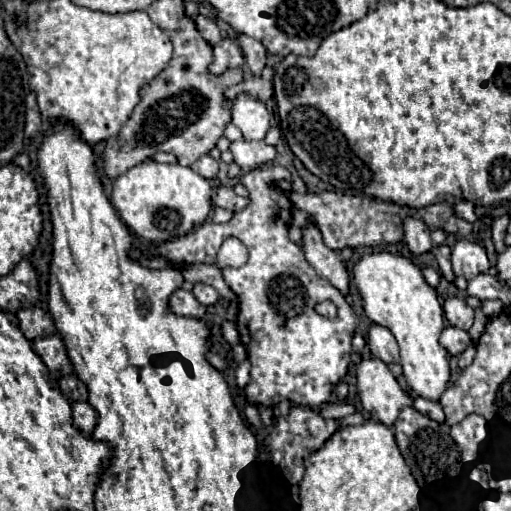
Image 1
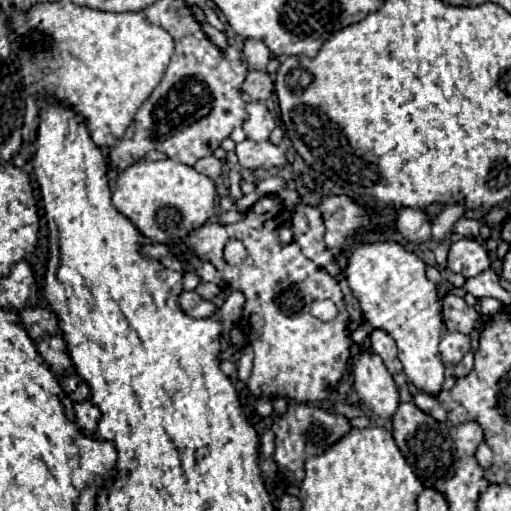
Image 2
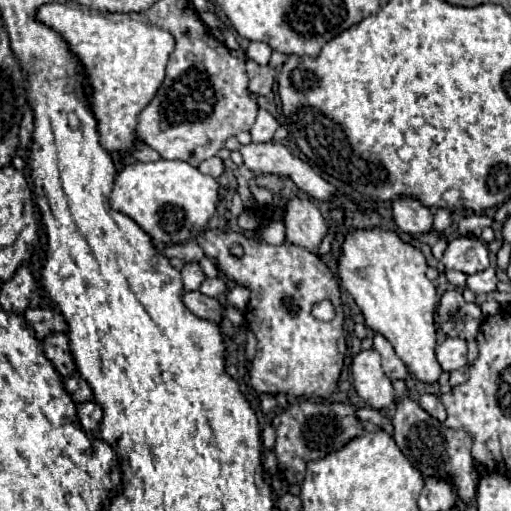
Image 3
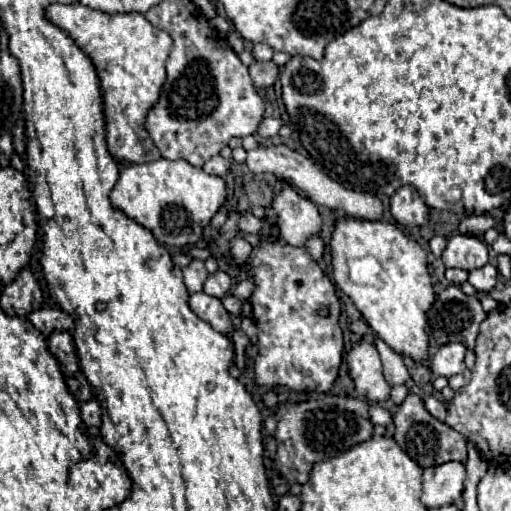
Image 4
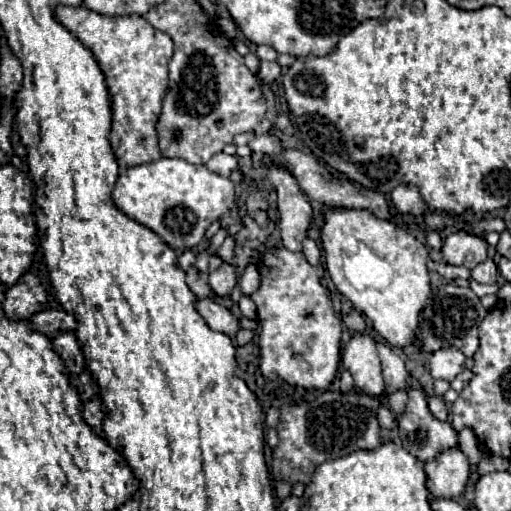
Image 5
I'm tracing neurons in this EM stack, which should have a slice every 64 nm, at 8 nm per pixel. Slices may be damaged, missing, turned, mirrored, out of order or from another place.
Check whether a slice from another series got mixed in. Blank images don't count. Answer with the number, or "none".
none

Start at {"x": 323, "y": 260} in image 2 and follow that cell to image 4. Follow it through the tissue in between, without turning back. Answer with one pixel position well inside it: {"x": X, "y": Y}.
{"x": 299, "y": 220}

